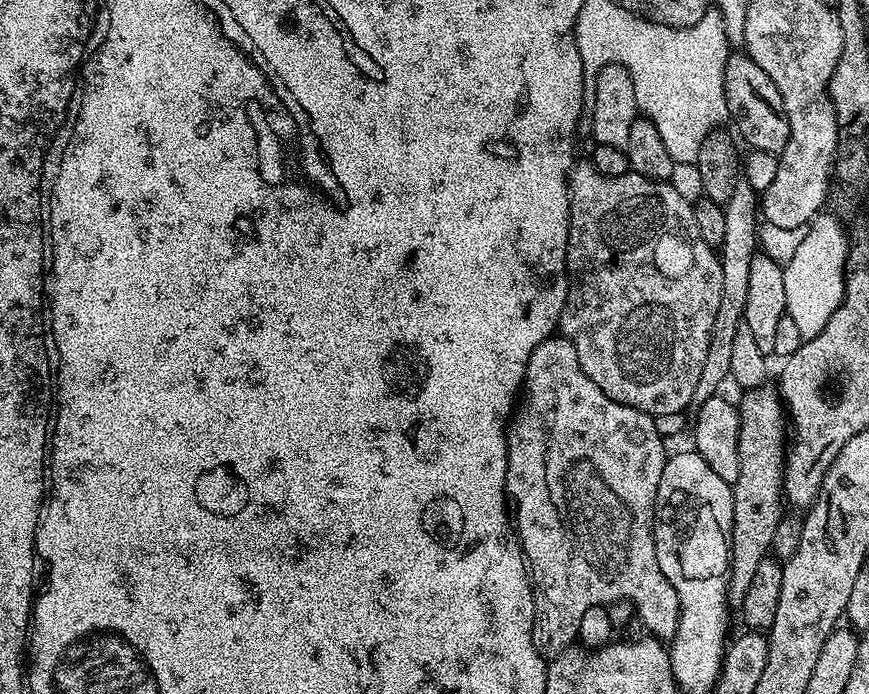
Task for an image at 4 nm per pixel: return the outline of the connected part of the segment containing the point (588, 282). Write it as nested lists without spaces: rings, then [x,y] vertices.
[[[590,162],[573,163],[568,173],[568,253],[566,254],[566,279],[568,293],[560,315],[559,335],[567,338],[578,350],[578,362],[582,362],[582,370],[610,398],[619,404],[637,408],[655,418],[662,414],[678,414],[684,412],[692,404],[694,386],[698,386],[698,378],[702,374],[702,362],[706,362],[706,350],[710,350],[710,330],[714,330],[714,317],[718,315],[718,302],[722,302],[722,266],[717,249],[706,246],[702,242],[702,234],[698,230],[696,209],[693,201],[682,198],[678,190],[670,182],[651,180],[642,174],[628,171],[621,176],[602,174]]]

